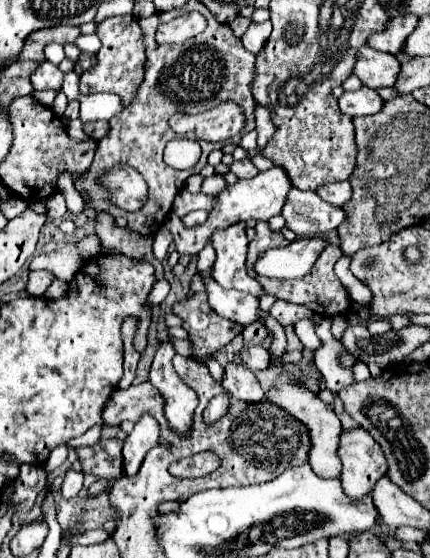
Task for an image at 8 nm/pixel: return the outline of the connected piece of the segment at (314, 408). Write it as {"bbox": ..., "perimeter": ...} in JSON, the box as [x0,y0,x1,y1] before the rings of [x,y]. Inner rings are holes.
{"bbox":[266,371,342,477],"perimeter":[[[282,371],[278,375],[274,385],[268,389],[266,397],[268,397],[268,401],[280,405],[282,409],[286,409],[290,415],[300,419],[308,427],[310,439],[312,439],[312,449],[310,449],[312,471],[320,477],[340,477],[342,465],[340,465],[340,459],[336,455],[336,449],[338,449],[338,437],[342,433],[342,427],[340,427],[340,421],[338,421],[336,413],[332,413],[332,409],[328,409],[328,405],[324,405],[324,401],[316,393],[312,393],[308,387],[304,387],[302,381],[296,379],[288,371]]]}

